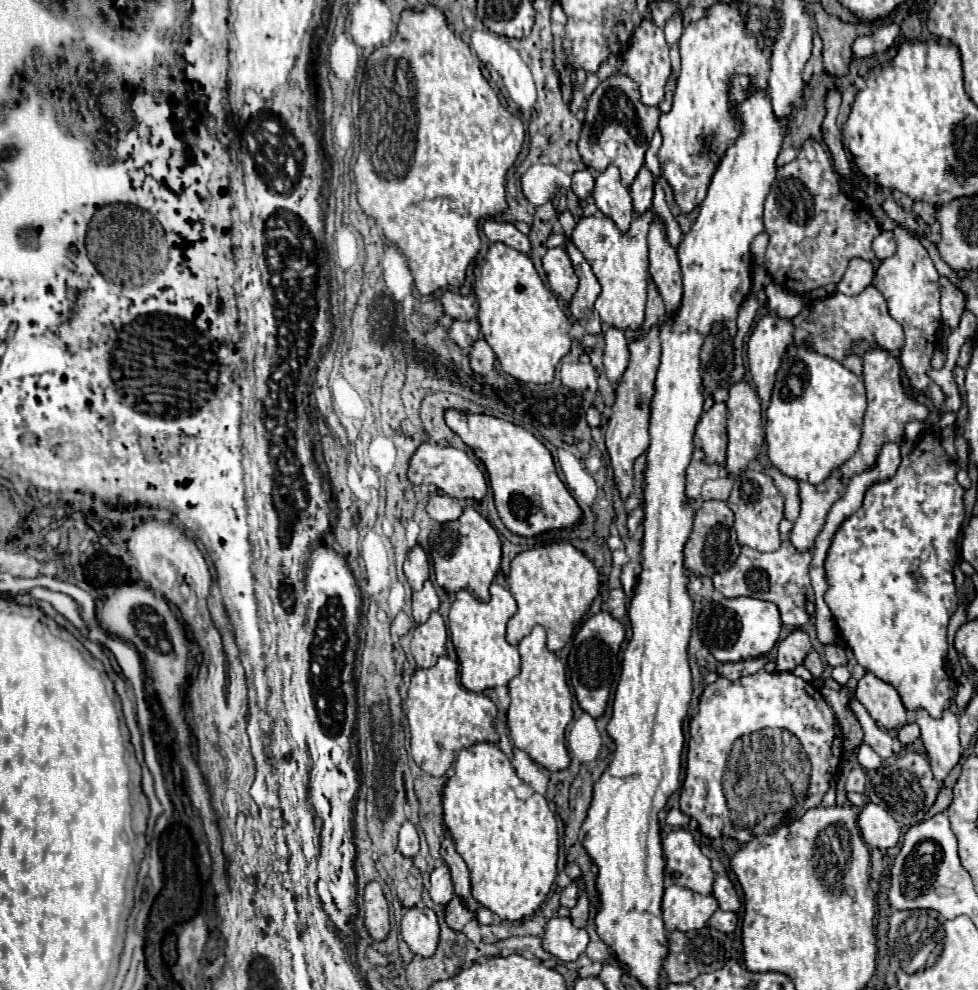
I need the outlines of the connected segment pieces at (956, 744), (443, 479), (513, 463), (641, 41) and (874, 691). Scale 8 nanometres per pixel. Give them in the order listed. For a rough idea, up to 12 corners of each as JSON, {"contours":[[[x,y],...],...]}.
{"contours":[[[956,713],[914,721],[934,777],[944,781],[962,755]],[[422,443],[412,485],[432,483],[454,499],[482,501],[480,467],[456,447]],[[444,417],[486,465],[512,533],[576,527],[582,509],[532,433]],[[642,21],[620,73],[660,105],[672,73],[662,27]],[[866,673],[858,701],[878,727],[894,731],[910,723],[900,693]]]}

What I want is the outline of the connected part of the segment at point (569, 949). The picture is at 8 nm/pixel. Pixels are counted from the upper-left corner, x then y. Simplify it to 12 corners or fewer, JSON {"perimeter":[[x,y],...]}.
{"perimeter":[[556,915],[542,945],[560,961],[576,961],[588,947],[586,929]]}

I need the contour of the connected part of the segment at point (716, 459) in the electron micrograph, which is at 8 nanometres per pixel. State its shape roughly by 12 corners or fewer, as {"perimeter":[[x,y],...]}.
{"perimeter":[[716,403],[696,425],[704,461],[726,465],[726,405]]}

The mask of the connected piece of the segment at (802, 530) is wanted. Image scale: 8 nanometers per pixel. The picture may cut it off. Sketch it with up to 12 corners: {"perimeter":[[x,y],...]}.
{"perimeter":[[832,473],[818,485],[798,483],[802,511],[790,539],[812,549],[828,509],[846,483]]}

